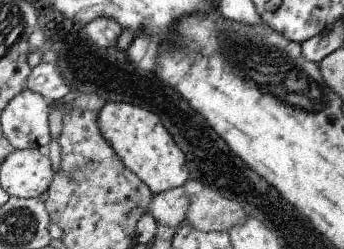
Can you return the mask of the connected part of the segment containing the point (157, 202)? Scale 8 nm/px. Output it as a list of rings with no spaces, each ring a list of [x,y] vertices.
[[[179,186],[156,194],[150,203],[150,212],[158,224],[177,228],[184,223],[189,206],[189,196],[184,187]]]

